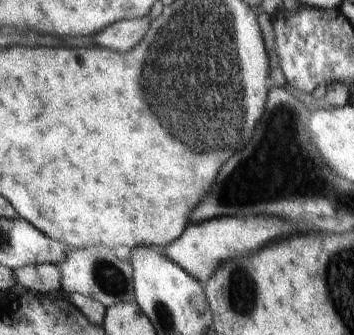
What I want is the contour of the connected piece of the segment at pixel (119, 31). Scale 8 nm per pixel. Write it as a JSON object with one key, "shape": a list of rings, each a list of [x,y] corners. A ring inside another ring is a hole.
{"shape":[[[150,17],[121,20],[103,28],[96,33],[95,45],[101,48],[112,49],[116,52],[126,52],[133,49],[150,29]]]}

